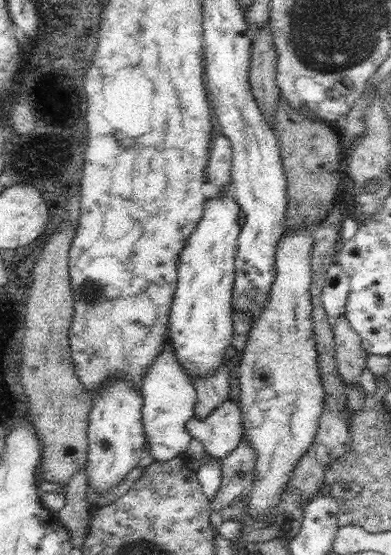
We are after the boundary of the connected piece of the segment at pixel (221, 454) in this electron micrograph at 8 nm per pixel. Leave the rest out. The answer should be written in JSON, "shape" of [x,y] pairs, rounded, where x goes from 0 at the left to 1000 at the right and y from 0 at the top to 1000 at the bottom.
{"shape":[[[583,712],[583,717],[522,755],[483,755],[476,773],[491,787],[517,795],[529,823],[568,832],[624,789],[614,721],[593,719]]]}

